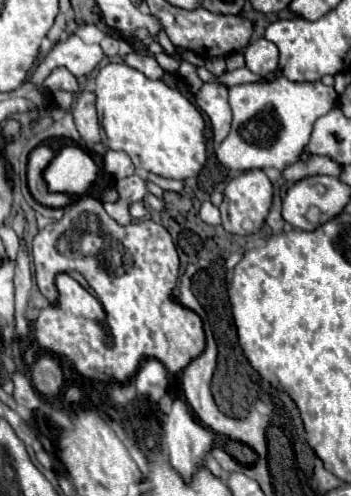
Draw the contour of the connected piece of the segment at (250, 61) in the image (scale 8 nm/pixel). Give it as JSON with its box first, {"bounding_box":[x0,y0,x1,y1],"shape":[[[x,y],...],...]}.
{"bounding_box":[243,39,279,75],"shape":[[[257,39],[253,43],[249,43],[249,47],[243,51],[247,67],[257,73],[257,75],[269,75],[269,73],[277,73],[277,65],[279,65],[279,51],[273,43],[269,43],[267,39]]]}

